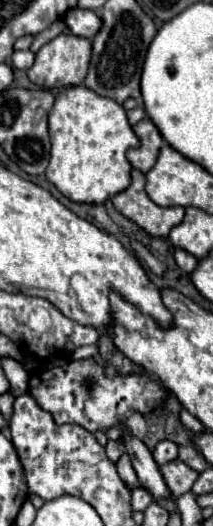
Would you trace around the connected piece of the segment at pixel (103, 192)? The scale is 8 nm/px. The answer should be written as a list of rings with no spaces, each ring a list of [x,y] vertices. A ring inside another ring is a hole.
[[[67,87],[57,93],[55,105],[49,111],[49,137],[51,137],[51,161],[45,171],[47,179],[71,201],[77,203],[103,203],[121,193],[131,183],[131,163],[127,151],[139,147],[139,139],[127,121],[125,109],[113,99],[105,99],[89,91],[87,87]]]

